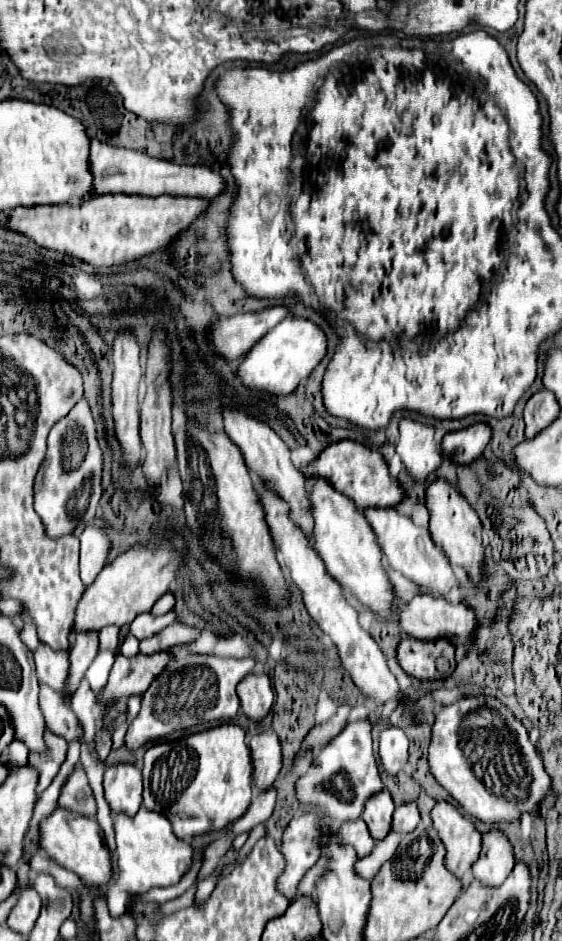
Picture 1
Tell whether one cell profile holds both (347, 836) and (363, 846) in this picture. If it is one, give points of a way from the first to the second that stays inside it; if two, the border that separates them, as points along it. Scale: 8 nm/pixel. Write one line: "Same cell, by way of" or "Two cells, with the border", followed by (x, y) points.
Same cell, by way of (358, 836)

